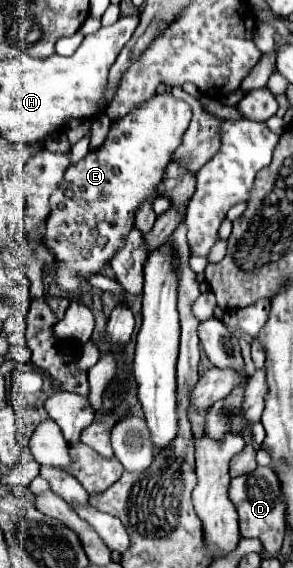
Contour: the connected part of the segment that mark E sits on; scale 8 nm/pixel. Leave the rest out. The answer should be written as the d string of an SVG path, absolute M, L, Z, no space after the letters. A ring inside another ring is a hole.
M156 94L144 104L144 108L138 108L116 120L110 126L104 144L88 152L80 162L66 170L64 182L58 184L50 196L52 210L46 220L44 234L44 244L56 260L54 280L62 292L78 292L90 276L102 274L102 270L110 264L110 258L114 258L114 254L124 246L128 232L134 228L138 208L158 196L158 186L166 174L166 166L172 162L174 150L182 144L182 134L190 124L190 116L192 112L186 102L172 98L172 94Z

